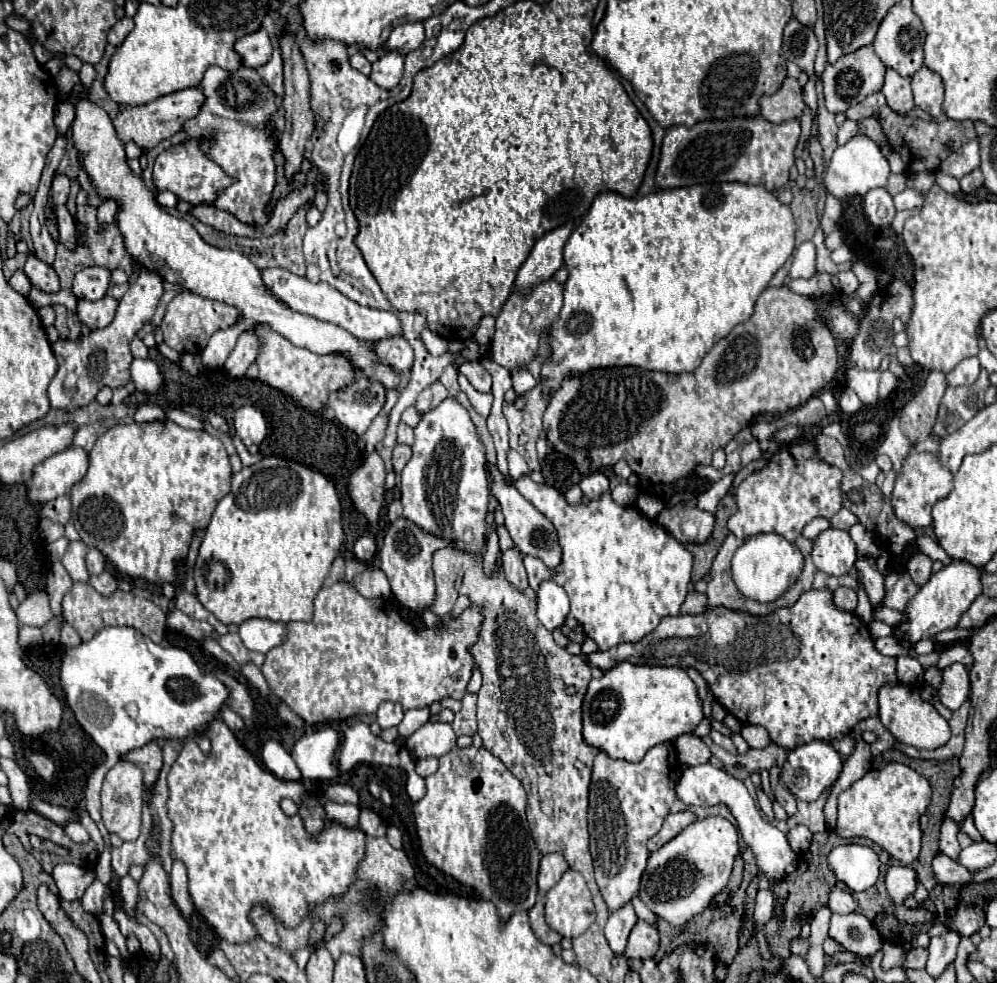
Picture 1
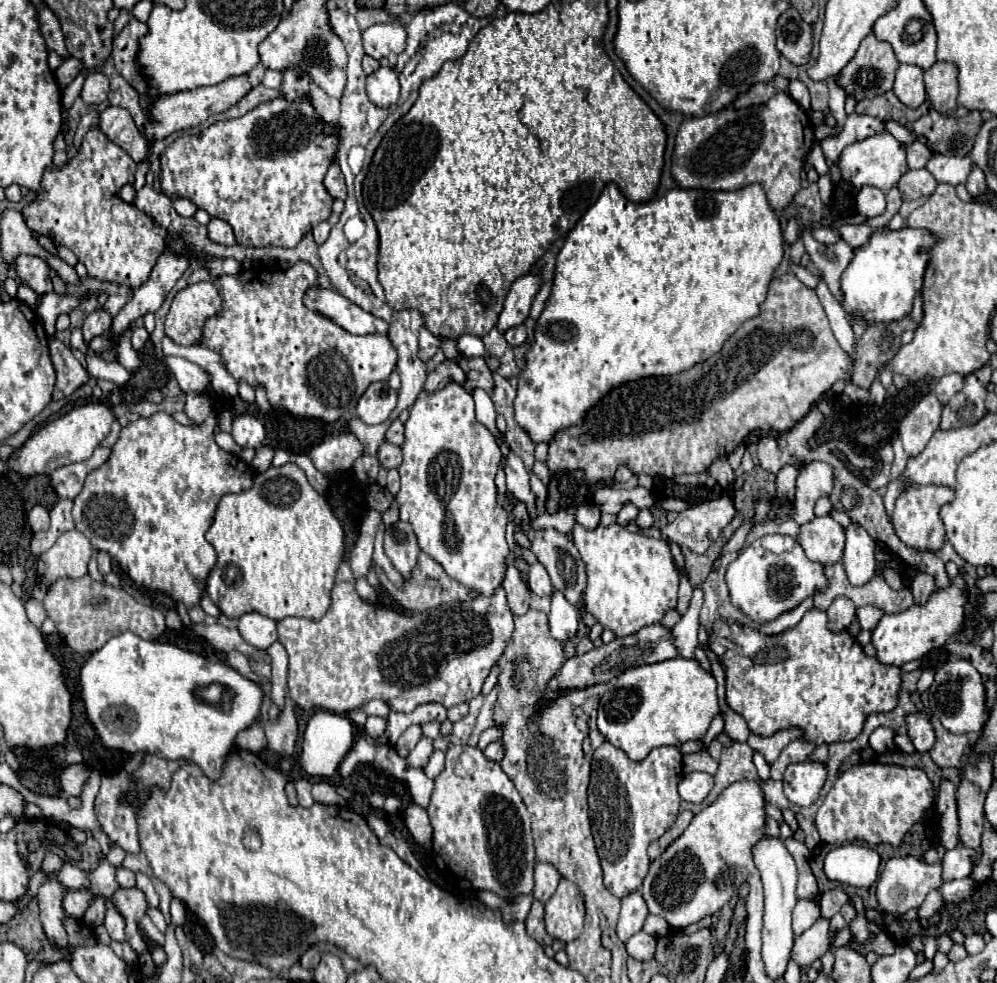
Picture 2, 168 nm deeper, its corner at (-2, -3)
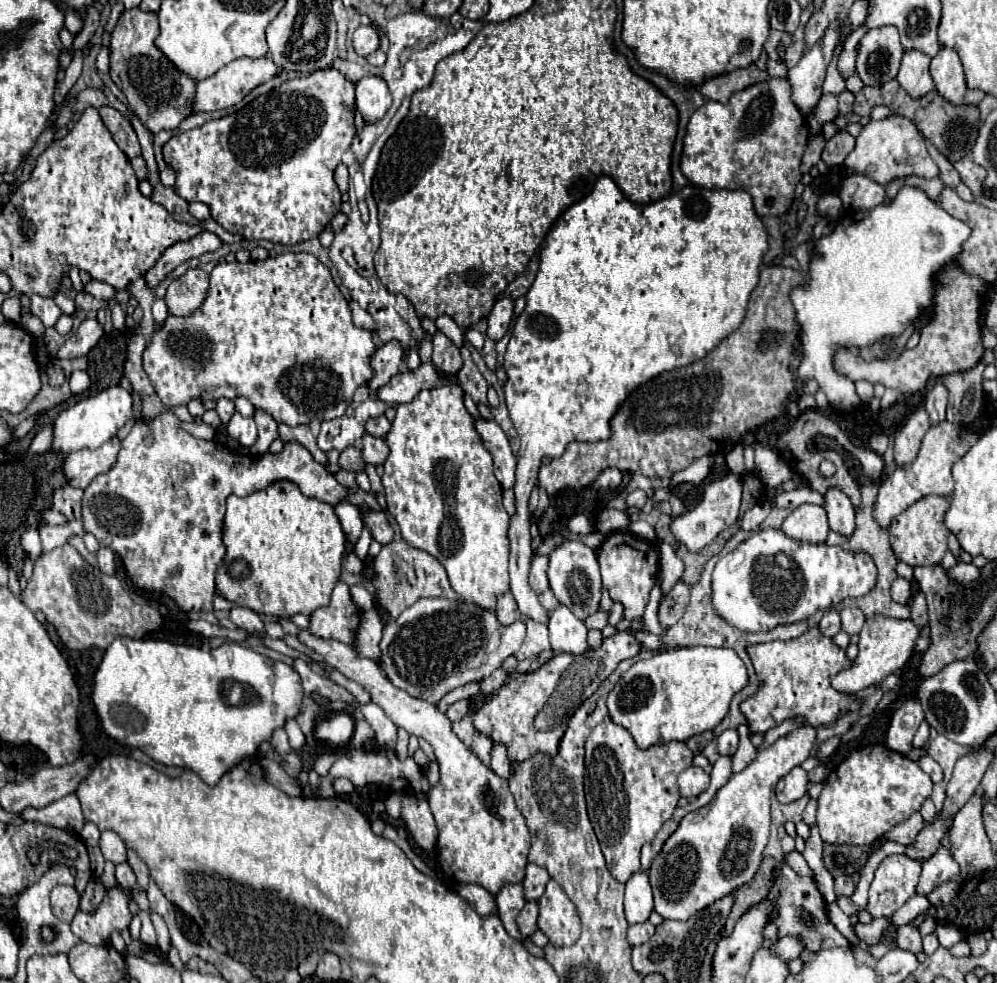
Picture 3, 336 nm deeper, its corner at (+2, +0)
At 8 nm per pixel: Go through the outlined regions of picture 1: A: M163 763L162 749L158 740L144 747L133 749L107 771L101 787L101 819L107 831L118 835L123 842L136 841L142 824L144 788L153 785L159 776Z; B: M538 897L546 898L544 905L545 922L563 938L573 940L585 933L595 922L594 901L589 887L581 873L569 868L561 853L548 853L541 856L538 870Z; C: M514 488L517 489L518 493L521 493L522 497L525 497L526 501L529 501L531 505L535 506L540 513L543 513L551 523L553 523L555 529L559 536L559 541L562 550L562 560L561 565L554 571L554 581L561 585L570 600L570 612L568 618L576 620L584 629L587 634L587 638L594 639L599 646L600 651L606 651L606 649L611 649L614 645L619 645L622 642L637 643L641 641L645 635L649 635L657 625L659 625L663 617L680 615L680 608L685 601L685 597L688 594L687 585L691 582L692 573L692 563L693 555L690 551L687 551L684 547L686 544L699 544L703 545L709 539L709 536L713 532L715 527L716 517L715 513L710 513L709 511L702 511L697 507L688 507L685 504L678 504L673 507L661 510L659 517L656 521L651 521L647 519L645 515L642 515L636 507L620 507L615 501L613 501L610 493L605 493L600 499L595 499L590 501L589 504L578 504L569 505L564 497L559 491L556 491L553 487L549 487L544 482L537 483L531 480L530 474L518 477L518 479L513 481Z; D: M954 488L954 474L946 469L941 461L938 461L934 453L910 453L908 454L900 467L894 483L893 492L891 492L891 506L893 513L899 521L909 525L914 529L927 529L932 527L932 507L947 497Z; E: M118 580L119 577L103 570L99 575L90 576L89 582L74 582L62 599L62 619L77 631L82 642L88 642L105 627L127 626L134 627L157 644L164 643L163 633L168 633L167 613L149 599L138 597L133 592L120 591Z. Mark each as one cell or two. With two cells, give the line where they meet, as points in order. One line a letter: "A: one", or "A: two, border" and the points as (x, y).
A: two, border (122, 758), (132, 762), (141, 771), (145, 786)
B: two, border (570, 868), (545, 894), (546, 897)
C: two, border (657, 520), (656, 522), (666, 532), (683, 545)
D: one
E: two, border (87, 582), (106, 595), (117, 589)

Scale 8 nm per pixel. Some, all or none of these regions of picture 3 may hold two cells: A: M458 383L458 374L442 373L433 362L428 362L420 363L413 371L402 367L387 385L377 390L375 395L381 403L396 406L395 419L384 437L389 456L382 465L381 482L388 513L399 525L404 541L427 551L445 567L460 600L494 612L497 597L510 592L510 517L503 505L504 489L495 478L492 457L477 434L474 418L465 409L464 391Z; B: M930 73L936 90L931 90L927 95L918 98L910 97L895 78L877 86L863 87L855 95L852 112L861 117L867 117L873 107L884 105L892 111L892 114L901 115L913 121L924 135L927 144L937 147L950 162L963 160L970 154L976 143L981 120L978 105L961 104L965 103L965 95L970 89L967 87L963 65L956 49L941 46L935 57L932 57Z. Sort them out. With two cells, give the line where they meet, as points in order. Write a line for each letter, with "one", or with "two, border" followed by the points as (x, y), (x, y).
A: two, border (457, 384), (423, 388), (409, 402), (399, 403), (396, 406)
B: two, border (936, 89), (952, 103), (962, 104)

